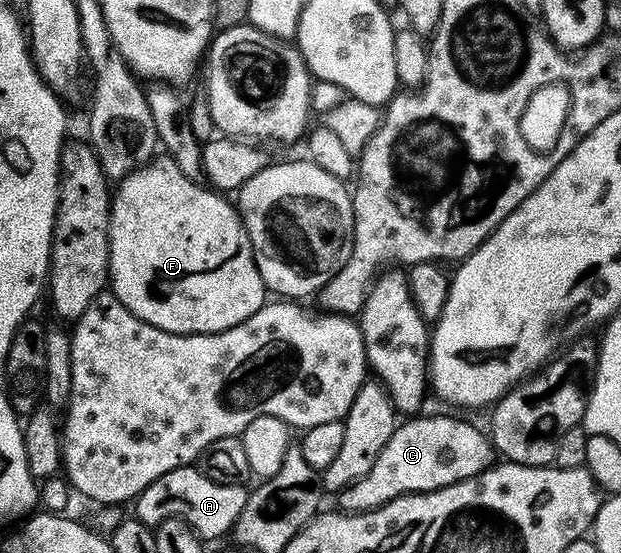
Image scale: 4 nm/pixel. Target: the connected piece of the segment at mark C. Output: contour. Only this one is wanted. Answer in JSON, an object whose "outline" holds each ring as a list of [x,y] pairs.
{"outline":[[[429,414],[426,418],[422,416],[409,416],[404,419],[396,428],[395,432],[391,436],[391,440],[387,440],[387,445],[383,448],[383,452],[379,452],[379,460],[375,460],[375,465],[372,466],[371,472],[367,472],[367,476],[363,476],[363,480],[359,480],[355,484],[351,484],[347,488],[343,488],[341,493],[336,495],[335,502],[338,502],[342,511],[350,514],[360,514],[363,510],[373,510],[376,506],[382,506],[387,504],[391,500],[395,500],[399,496],[404,494],[426,494],[432,490],[438,490],[444,486],[450,486],[456,482],[462,482],[468,478],[474,478],[476,474],[481,474],[485,470],[488,470],[490,466],[495,462],[495,451],[493,449],[492,441],[484,429],[481,430],[477,426],[472,426],[469,422],[464,422],[461,418],[448,418],[445,414]]]}

